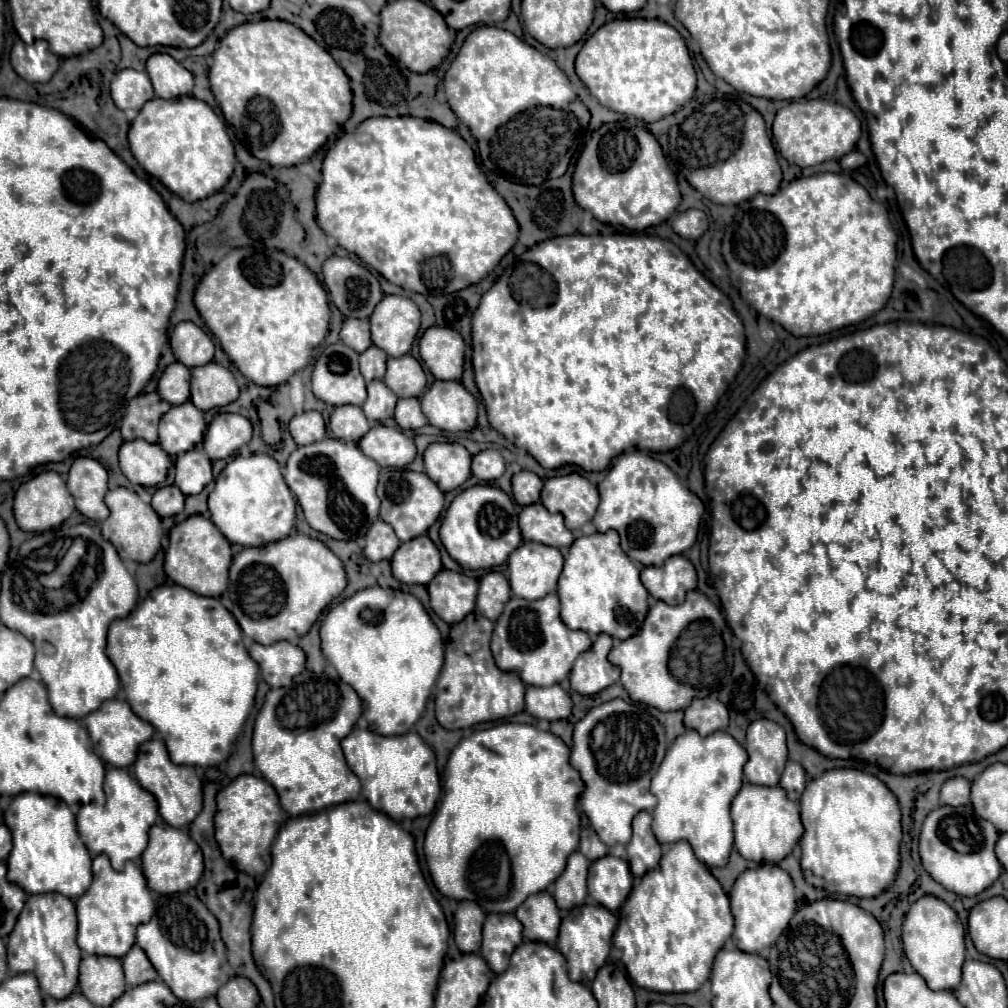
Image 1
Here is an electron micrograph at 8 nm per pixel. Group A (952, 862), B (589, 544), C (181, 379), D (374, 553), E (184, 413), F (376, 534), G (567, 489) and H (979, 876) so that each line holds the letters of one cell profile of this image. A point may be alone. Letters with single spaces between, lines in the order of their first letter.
A H
B
C
D F
E
G

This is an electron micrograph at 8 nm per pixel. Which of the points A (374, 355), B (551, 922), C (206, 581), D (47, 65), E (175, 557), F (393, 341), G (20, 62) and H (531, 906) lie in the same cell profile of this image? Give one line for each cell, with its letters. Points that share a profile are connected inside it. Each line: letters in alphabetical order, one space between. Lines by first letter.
A
B H
C E
D G
F

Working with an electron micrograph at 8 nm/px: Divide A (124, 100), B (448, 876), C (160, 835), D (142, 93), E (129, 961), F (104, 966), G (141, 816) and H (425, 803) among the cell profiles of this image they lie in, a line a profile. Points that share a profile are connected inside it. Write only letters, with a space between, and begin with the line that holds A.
A D
B
C
E
F
G
H

